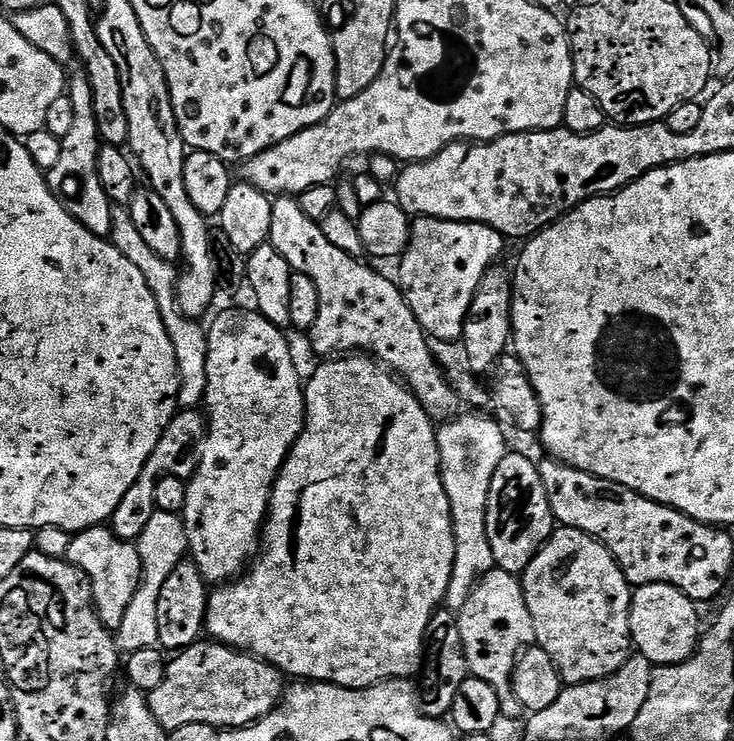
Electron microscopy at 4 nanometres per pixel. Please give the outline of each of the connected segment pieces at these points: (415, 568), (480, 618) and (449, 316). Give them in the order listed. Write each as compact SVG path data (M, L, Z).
M344 354L339 358L328 358L320 362L320 365L313 370L312 377L309 380L307 377L306 383L304 384L304 429L300 431L300 436L294 442L292 451L285 458L280 476L276 479L276 485L272 488L272 500L268 504L268 519L264 521L262 539L258 545L258 555L249 563L243 574L237 576L235 580L229 583L219 585L209 595L208 613L204 619L206 632L211 639L217 640L219 644L229 644L230 647L237 648L240 652L249 652L251 656L257 656L258 659L265 660L270 666L277 668L278 671L284 673L285 677L295 678L300 682L323 682L325 684L333 684L334 686L342 686L343 688L369 688L375 684L381 684L384 680L412 678L421 671L424 653L424 635L427 632L430 620L442 608L442 605L445 603L443 600L448 596L448 587L451 586L452 579L457 575L454 570L455 553L456 543L454 542L454 526L452 525L450 498L446 494L444 477L440 470L438 428L432 417L426 414L422 402L418 402L418 398L408 389L408 385L395 372L385 368L379 360L367 354Z
M493 567L491 572L475 581L474 587L476 589L465 598L464 605L458 609L468 671L482 682L490 682L490 686L494 686L494 694L498 694L501 713L515 717L518 703L512 689L512 674L517 657L536 639L534 622L526 606L524 586L513 573Z
M418 216L411 221L412 233L408 248L399 257L400 293L406 298L414 318L433 341L456 340L464 335L466 314L472 305L478 282L486 270L497 263L504 252L505 237L485 224L450 222L429 216Z

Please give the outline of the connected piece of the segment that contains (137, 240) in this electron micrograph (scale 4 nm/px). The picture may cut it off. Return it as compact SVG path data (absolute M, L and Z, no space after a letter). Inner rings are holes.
M116 206L112 209L112 244L138 270L142 270L142 275L146 277L146 286L154 294L158 302L158 310L162 314L162 322L170 334L170 342L174 342L174 354L178 358L178 374L180 375L180 402L179 407L184 410L196 410L201 407L206 390L206 354L208 353L208 334L203 323L191 320L189 316L184 316L176 301L176 282L178 279L178 268L175 263L164 261L150 250L148 243L141 237L134 221L131 218L129 209L124 206Z

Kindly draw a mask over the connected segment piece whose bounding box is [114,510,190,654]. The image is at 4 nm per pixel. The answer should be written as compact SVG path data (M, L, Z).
M153 512L150 522L146 522L146 530L142 530L138 547L142 558L142 578L122 618L122 626L114 632L116 643L124 654L158 645L158 594L162 594L162 585L166 583L166 578L170 578L170 570L185 559L190 548L183 519L174 512Z

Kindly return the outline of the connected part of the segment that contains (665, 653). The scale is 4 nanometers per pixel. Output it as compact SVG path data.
M647 584L635 589L630 606L630 630L635 651L653 664L681 664L696 652L702 627L696 613L697 601L669 584Z

